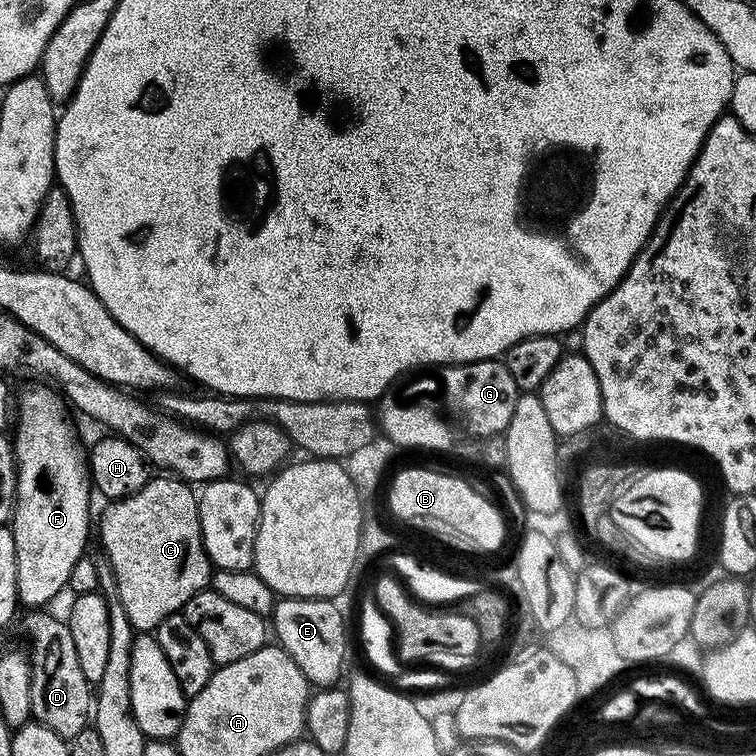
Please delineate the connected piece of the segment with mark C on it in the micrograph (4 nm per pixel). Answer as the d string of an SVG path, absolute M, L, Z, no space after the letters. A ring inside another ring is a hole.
M172 474L156 475L148 479L142 490L111 501L100 516L100 544L116 576L116 597L125 607L130 626L140 634L155 633L167 616L179 613L190 598L194 598L194 594L205 591L214 571L202 542L200 505L193 485Z

